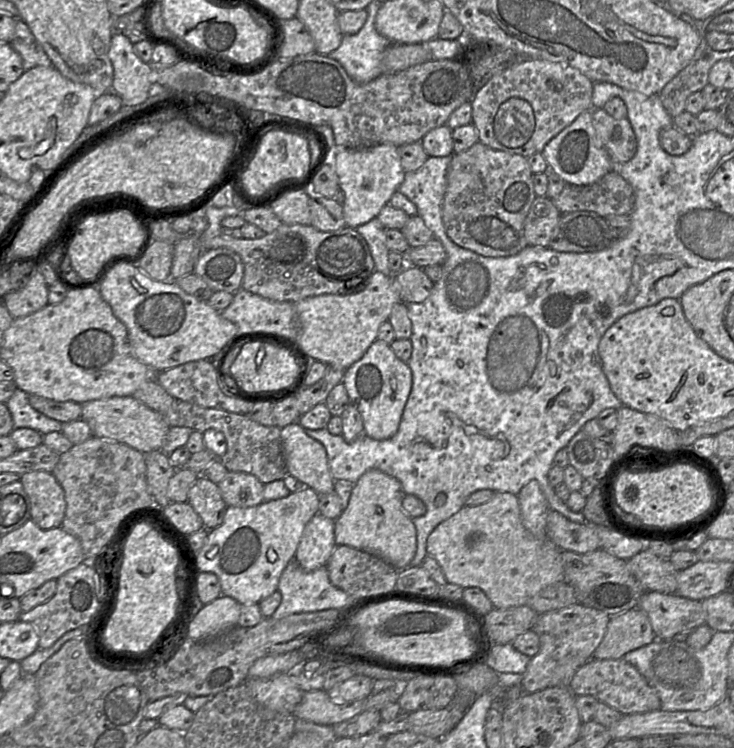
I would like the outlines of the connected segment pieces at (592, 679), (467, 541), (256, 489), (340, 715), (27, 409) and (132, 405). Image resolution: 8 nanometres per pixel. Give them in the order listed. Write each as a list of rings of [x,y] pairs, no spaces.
[[[623,658],[590,659],[576,671],[568,688],[574,696],[591,695],[598,702],[614,708],[622,715],[661,710],[657,692],[648,684],[644,676]]]
[[[496,492],[492,499],[481,505],[464,505],[429,534],[426,551],[439,563],[448,583],[462,588],[480,588],[496,609],[527,605],[542,589],[565,582],[561,559],[561,552],[565,550],[561,550],[550,538],[537,539],[526,529],[518,496],[508,492]]]
[[[228,471],[217,485],[227,506],[251,507],[264,501],[264,484],[249,473]]]
[[[324,689],[305,692],[294,715],[296,719],[323,725],[335,725],[346,721],[365,710],[366,700],[337,704]]]
[[[17,388],[6,405],[13,419],[13,428],[31,428],[42,435],[61,432],[63,423],[49,418],[34,409],[29,402],[29,394]]]
[[[114,396],[87,401],[81,405],[81,419],[87,422],[93,437],[128,445],[143,454],[161,450],[170,428],[161,413],[150,409],[133,396]]]

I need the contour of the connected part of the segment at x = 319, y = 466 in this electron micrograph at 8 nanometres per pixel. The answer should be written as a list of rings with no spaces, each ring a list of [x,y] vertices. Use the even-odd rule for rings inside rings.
[[[297,421],[281,428],[281,442],[288,475],[303,482],[319,495],[334,491],[335,481],[323,444],[308,436]]]

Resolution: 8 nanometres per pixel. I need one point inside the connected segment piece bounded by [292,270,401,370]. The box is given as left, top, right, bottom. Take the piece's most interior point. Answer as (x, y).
(337, 329)

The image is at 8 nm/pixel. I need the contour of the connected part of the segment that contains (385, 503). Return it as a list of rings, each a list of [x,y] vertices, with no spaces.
[[[378,470],[365,472],[354,484],[347,506],[335,519],[336,545],[347,545],[382,558],[397,569],[405,569],[415,556],[416,528],[402,508],[405,493],[400,482]]]

